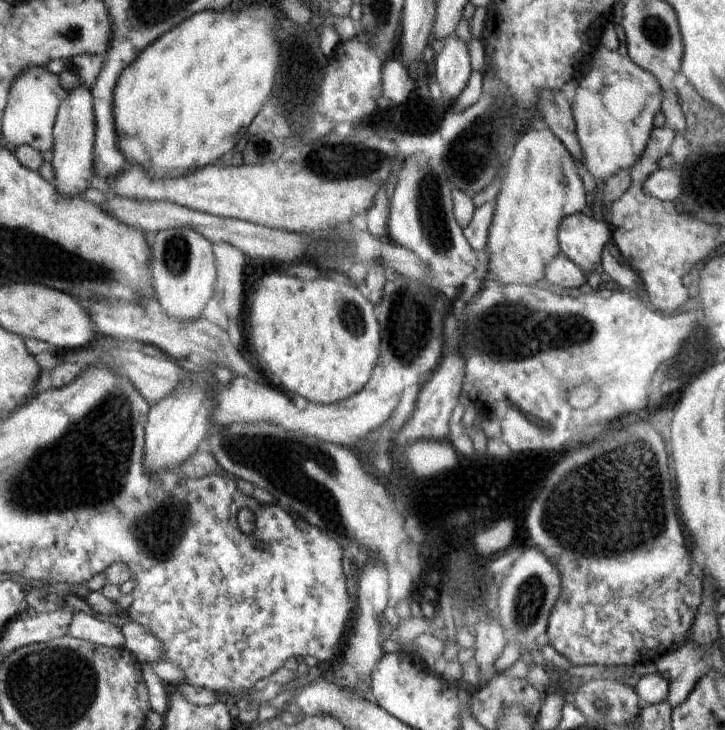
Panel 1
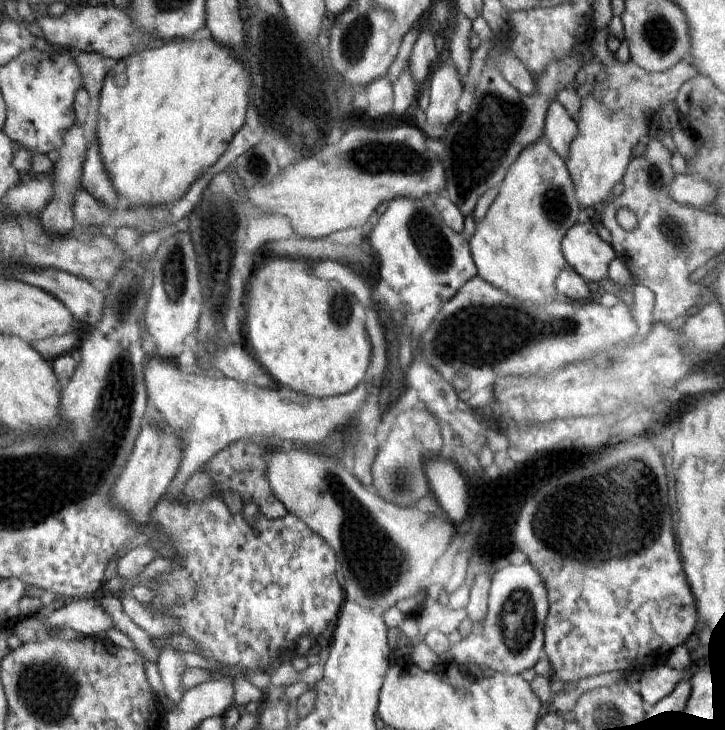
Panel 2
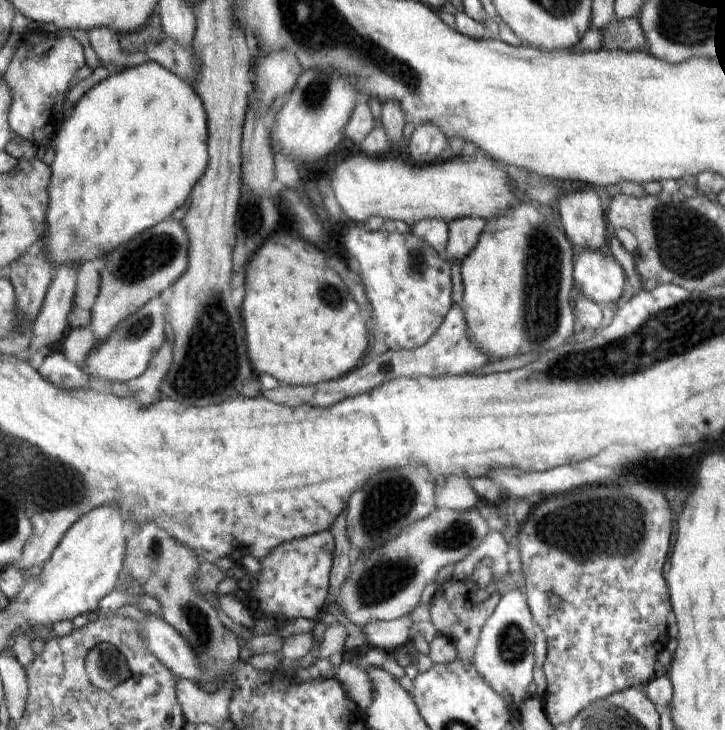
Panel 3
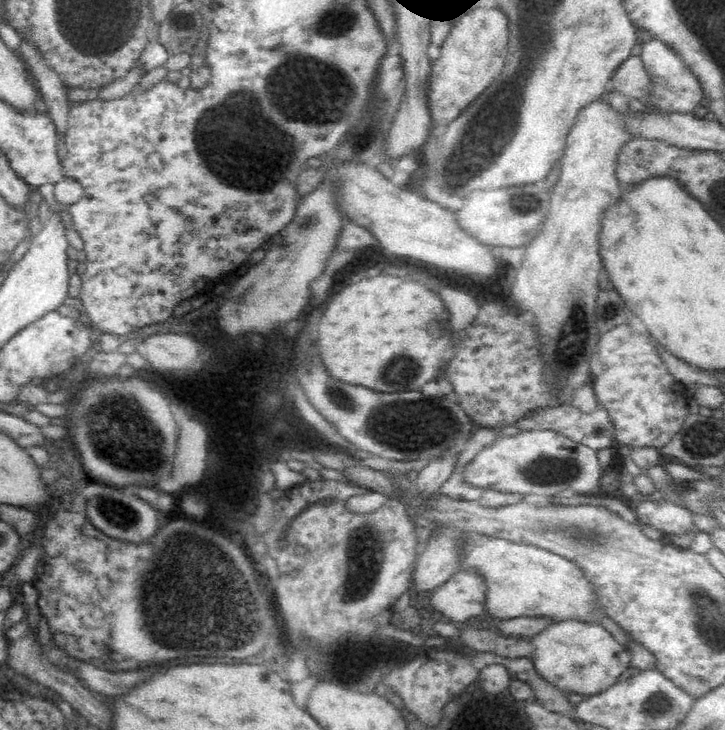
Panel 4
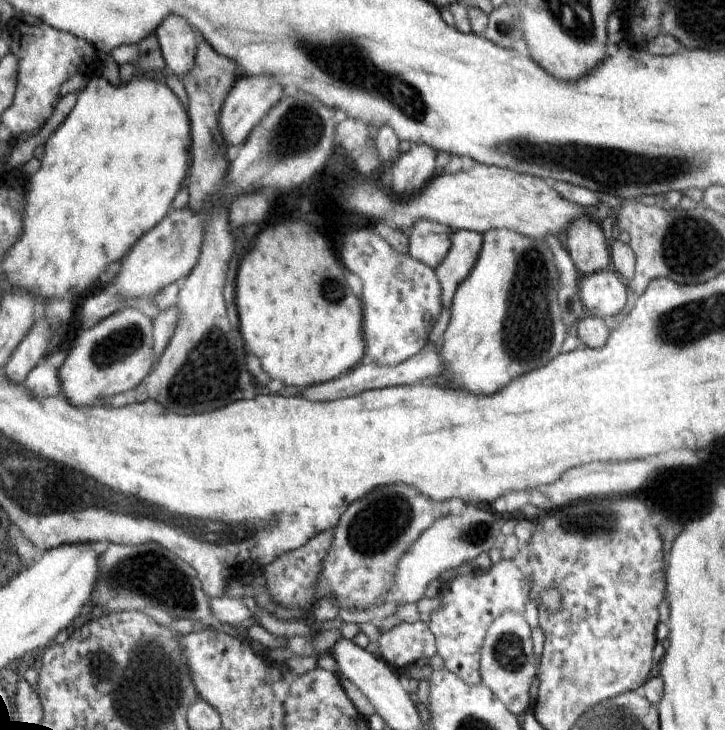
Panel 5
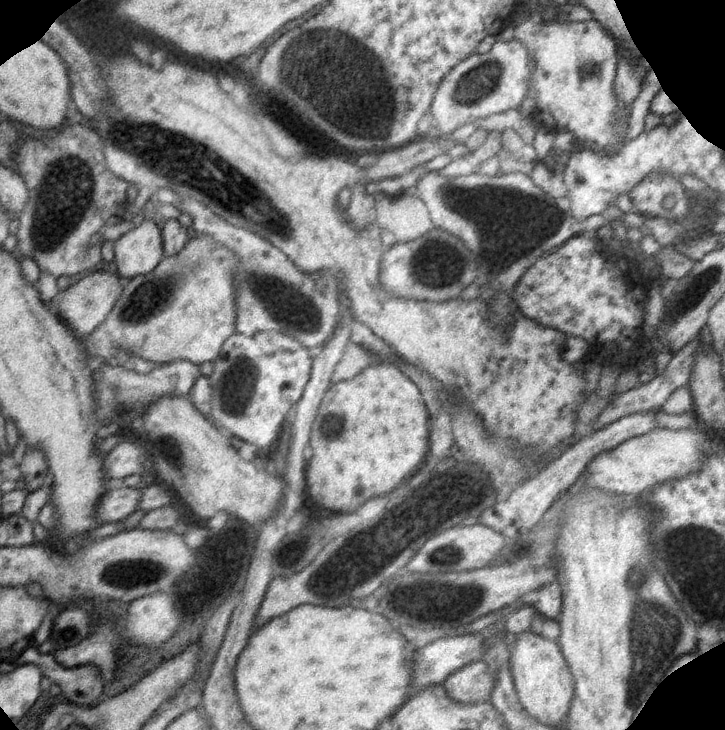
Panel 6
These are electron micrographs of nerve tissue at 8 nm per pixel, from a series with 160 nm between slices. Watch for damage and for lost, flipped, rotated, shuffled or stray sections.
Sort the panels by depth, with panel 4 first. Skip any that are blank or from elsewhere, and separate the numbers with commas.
4, 1, 2, 6, 3, 5

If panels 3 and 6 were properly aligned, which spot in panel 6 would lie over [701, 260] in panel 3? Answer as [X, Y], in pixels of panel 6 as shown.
[70, 165]

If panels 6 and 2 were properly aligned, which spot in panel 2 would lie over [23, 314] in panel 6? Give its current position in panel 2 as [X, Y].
[614, 131]

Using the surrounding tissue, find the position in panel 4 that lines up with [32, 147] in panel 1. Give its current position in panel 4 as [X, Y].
[633, 76]

